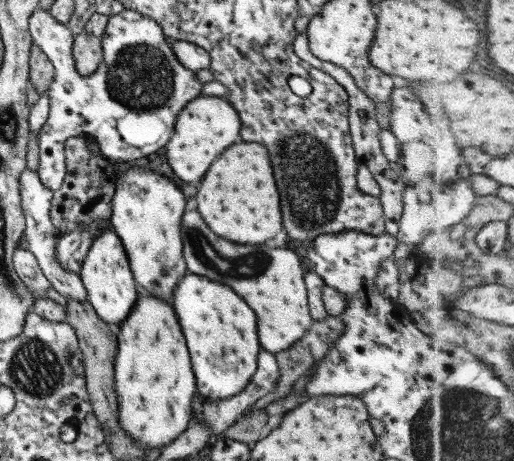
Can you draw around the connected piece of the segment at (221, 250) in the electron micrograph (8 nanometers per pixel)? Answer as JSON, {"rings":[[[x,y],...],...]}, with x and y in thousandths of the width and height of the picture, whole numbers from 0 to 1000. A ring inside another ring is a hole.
{"rings":[[[368,443],[360,449],[348,484],[350,523],[354,525],[354,553],[362,586],[381,597],[397,597],[407,607],[422,610],[432,618],[451,618],[447,627],[467,640],[482,666],[498,683],[498,709],[502,709],[502,744],[510,748],[514,761],[527,768],[541,766],[566,753],[572,740],[580,740],[588,727],[595,725],[599,709],[607,705],[609,692],[603,683],[597,659],[597,631],[588,594],[588,579],[580,557],[560,544],[560,540],[521,540],[518,531],[463,531],[463,527],[444,527],[440,518],[428,518],[405,501],[405,492],[393,484],[389,466],[381,453],[374,453]]]}

